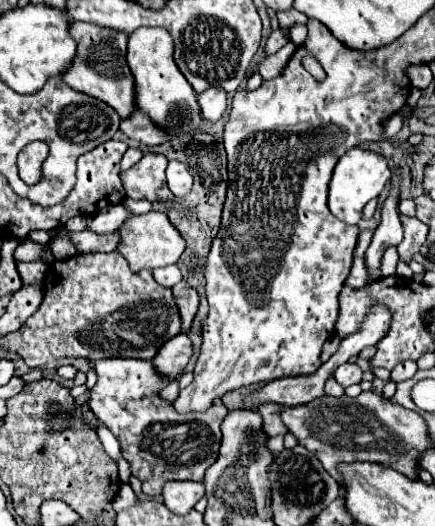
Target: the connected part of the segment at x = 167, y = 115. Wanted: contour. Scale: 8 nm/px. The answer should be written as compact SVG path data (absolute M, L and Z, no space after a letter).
M140 27L128 39L128 67L134 75L136 109L144 111L152 119L152 123L166 131L170 137L180 137L198 129L204 117L200 115L196 93L176 67L172 53L174 41L170 33L160 27Z

